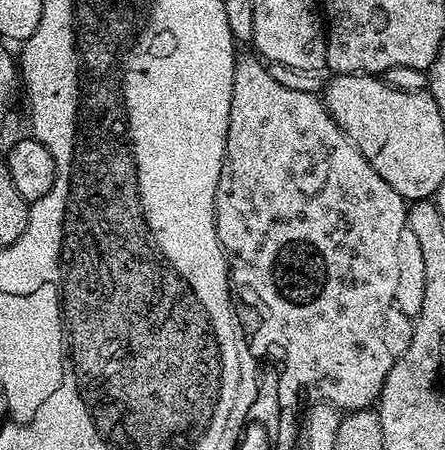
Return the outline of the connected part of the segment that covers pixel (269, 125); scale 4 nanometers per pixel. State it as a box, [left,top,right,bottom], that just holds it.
[215,54,425,410]

